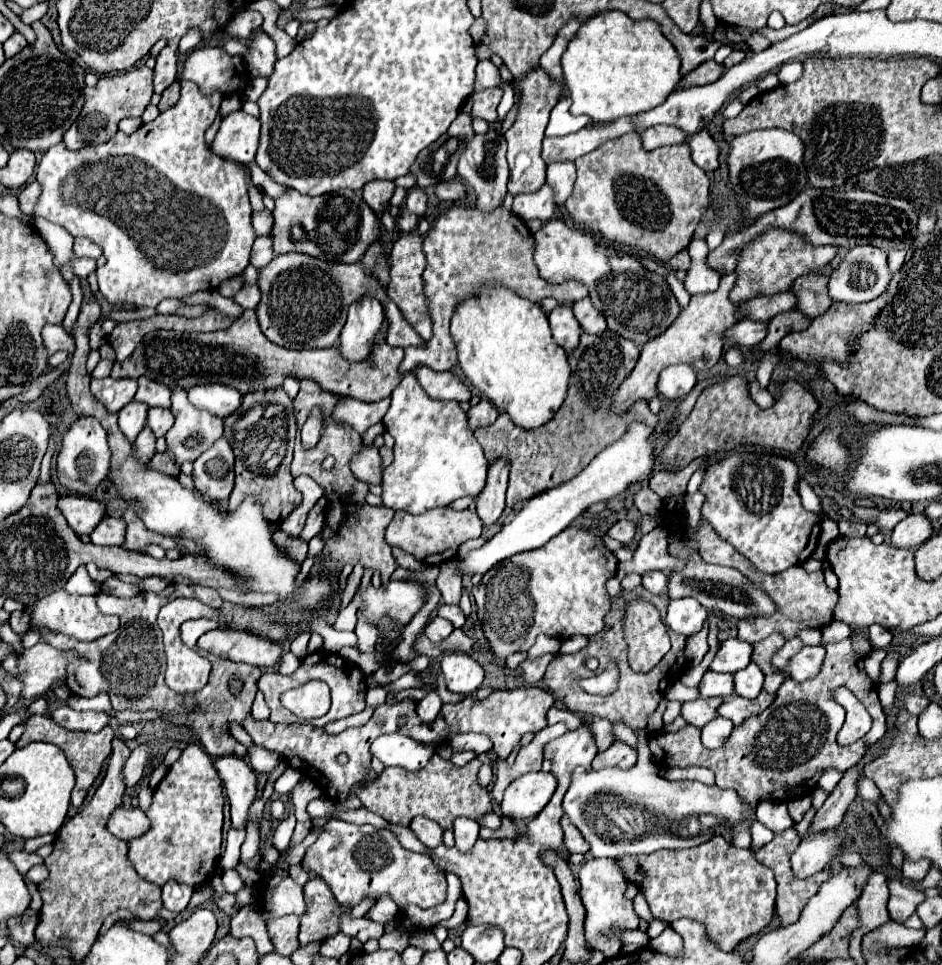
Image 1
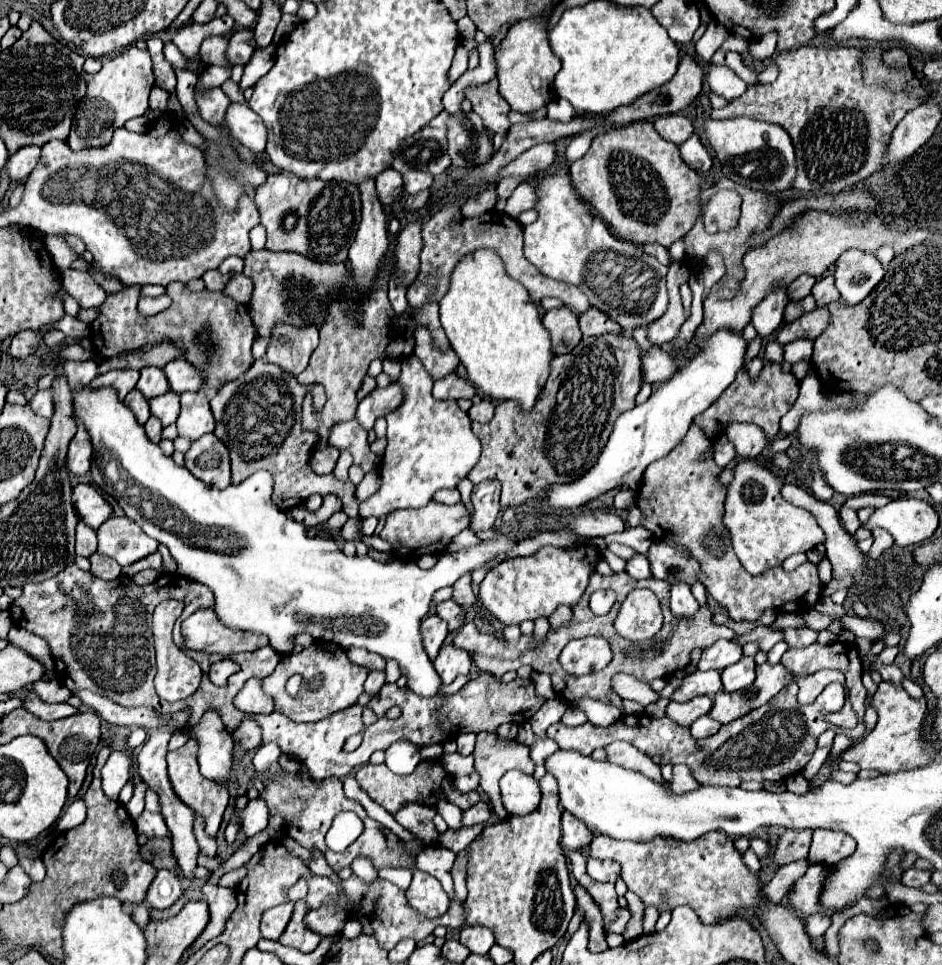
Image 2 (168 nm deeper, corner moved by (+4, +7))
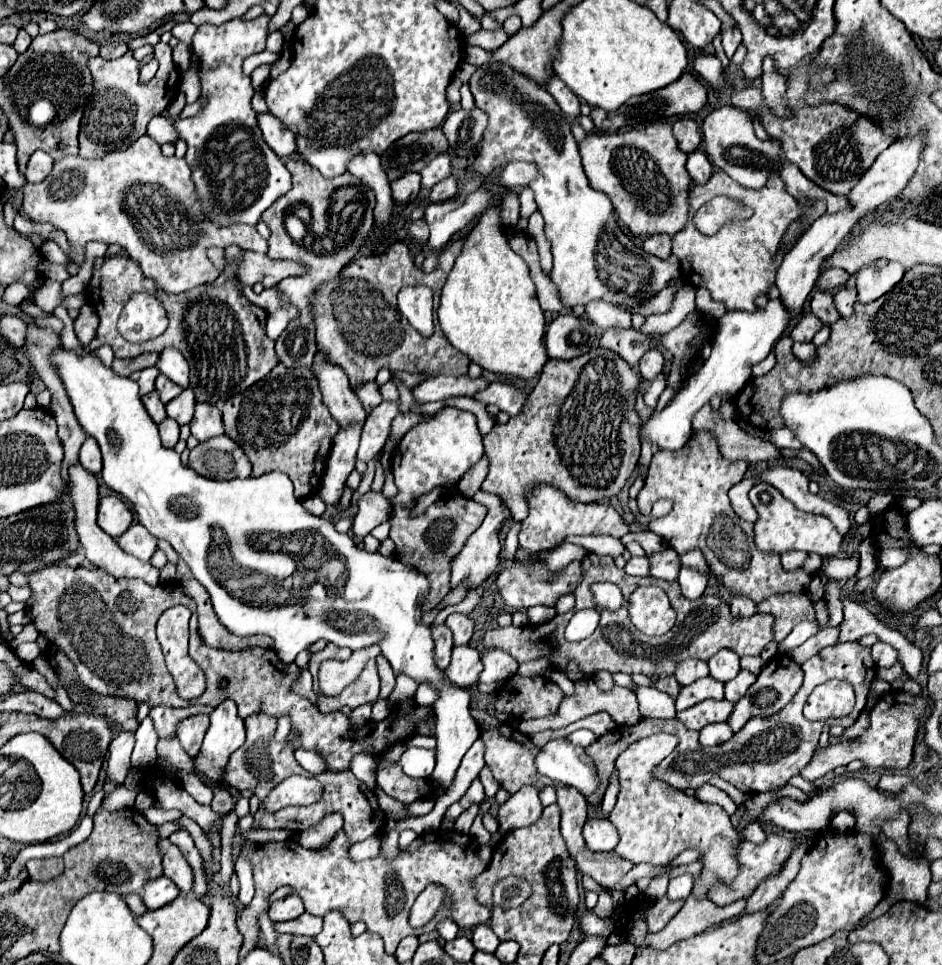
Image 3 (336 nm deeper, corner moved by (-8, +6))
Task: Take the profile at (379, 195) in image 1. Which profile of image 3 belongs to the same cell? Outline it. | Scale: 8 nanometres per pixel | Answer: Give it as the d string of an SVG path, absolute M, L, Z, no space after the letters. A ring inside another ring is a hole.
M417 172L405 174L405 176L401 176L401 178L397 178L397 180L391 182L393 200L397 204L415 202L417 200L417 194L419 194L419 188L421 188L421 176Z

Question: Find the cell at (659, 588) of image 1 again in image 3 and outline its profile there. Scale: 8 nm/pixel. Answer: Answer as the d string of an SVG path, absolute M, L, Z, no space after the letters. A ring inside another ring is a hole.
M643 556L643 558L631 558L625 566L625 572L631 576L649 576L649 568L651 562L647 556Z

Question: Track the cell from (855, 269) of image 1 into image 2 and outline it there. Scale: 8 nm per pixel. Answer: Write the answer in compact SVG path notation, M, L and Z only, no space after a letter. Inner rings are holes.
M851 249L835 261L835 285L847 305L861 303L883 275L885 271L873 253Z

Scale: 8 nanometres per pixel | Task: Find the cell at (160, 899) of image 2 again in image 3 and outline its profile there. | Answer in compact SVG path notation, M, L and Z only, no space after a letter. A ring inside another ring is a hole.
M161 876L157 880L147 882L141 898L149 910L157 910L157 908L163 908L169 902L173 902L179 894L181 894L181 890L177 888L177 884L171 878Z

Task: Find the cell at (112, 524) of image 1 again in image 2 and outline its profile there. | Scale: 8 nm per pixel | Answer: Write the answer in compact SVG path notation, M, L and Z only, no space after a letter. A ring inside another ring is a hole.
M111 517L99 531L99 553L115 559L121 567L131 565L157 551L157 541L143 535L143 529L129 517Z

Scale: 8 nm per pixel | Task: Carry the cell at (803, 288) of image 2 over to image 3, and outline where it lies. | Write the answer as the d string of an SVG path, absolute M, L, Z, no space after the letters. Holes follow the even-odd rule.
M827 268L827 270L823 270L819 274L815 286L819 290L835 290L835 288L843 286L847 280L849 280L849 274L845 270L841 270L841 268Z

